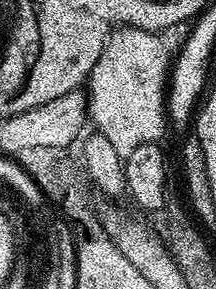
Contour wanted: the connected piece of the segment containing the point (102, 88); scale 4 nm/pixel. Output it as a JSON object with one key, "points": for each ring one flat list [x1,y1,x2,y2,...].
{"points":[[121,26,108,36,86,87,86,113,97,132,106,135,114,149,125,157,138,147,162,141,168,131,167,83,172,53,157,33]]}

